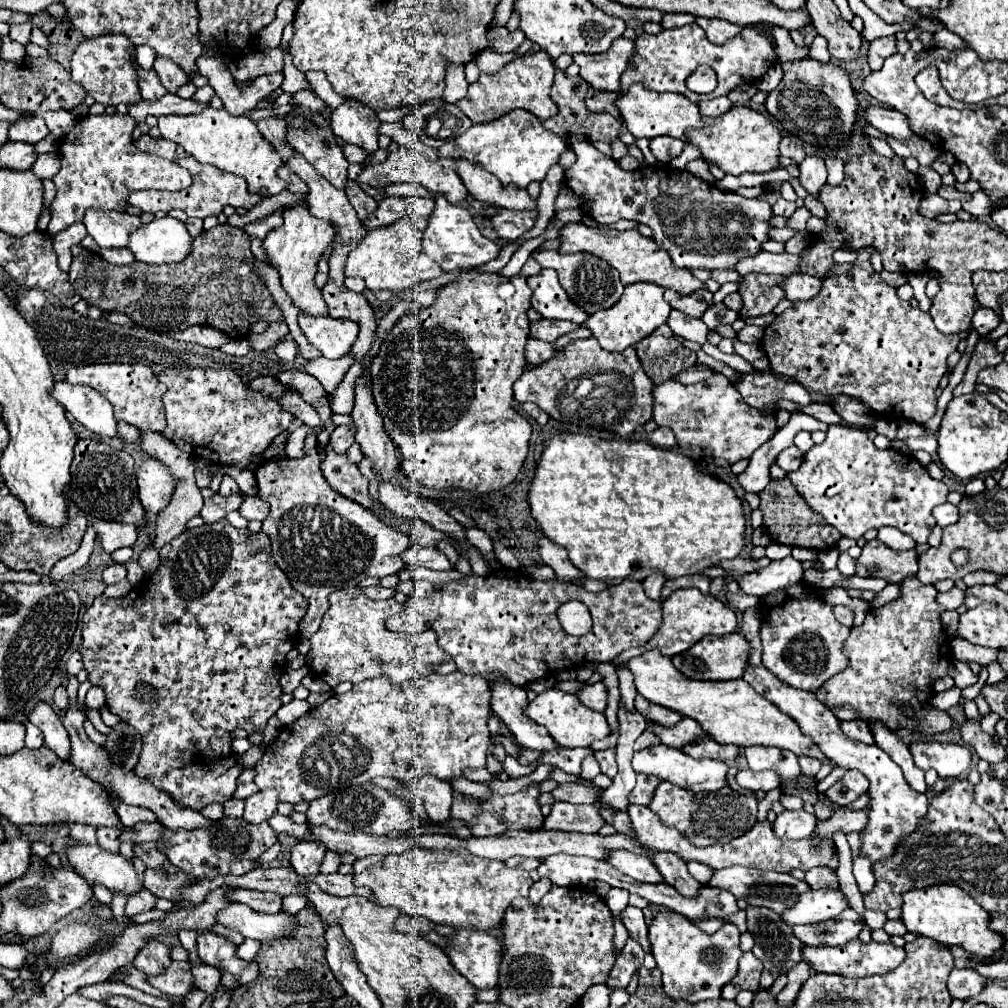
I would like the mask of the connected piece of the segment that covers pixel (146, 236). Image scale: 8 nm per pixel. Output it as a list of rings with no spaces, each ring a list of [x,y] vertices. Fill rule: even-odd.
[[[164,216],[132,232],[128,248],[140,262],[168,264],[184,260],[192,252],[192,240],[184,222]]]

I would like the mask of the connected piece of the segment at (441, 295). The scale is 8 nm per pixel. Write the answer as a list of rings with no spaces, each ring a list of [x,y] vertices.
[[[476,268],[470,270],[456,270],[458,280],[454,280],[448,286],[442,286],[436,290],[436,300],[432,306],[428,308],[420,308],[420,310],[412,310],[406,312],[396,324],[394,328],[386,334],[378,354],[374,356],[372,364],[370,364],[370,372],[372,372],[372,394],[374,394],[374,402],[378,406],[378,414],[384,420],[384,430],[386,434],[392,438],[392,442],[400,448],[402,452],[402,468],[404,472],[410,476],[410,480],[414,480],[416,484],[424,484],[424,486],[436,486],[436,488],[448,488],[448,486],[458,486],[464,490],[474,490],[474,492],[492,492],[498,488],[504,488],[506,484],[510,484],[524,458],[528,452],[528,440],[530,440],[530,424],[524,416],[520,416],[512,402],[514,402],[514,392],[512,386],[514,382],[520,378],[520,374],[526,370],[526,356],[524,356],[524,344],[528,342],[528,330],[530,330],[530,320],[526,316],[526,312],[532,308],[530,300],[532,300],[532,290],[526,284],[526,278],[522,274],[512,276],[512,278],[504,278],[496,272],[480,272]]]

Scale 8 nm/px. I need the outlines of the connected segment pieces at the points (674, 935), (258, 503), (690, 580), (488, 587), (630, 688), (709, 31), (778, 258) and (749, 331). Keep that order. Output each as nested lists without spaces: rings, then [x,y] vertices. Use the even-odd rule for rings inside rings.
[[[664,910],[652,918],[648,930],[652,954],[656,958],[658,970],[662,972],[662,988],[672,1000],[696,1004],[708,998],[720,998],[722,986],[728,984],[738,972],[738,960],[742,956],[738,946],[740,932],[732,922],[724,922],[718,932],[706,934],[682,914]]]
[[[244,496],[244,502],[240,506],[240,516],[246,520],[264,520],[268,516],[268,504],[260,498]]]
[[[694,574],[694,576],[682,576],[678,580],[672,580],[672,582],[666,582],[666,586],[670,588],[698,588],[700,592],[708,594],[710,592],[710,578],[704,576],[704,574]]]
[[[496,570],[486,576],[470,576],[468,580],[460,584],[446,584],[436,586],[436,594],[430,598],[408,598],[404,610],[396,616],[392,616],[386,624],[394,632],[408,632],[408,634],[420,634],[424,630],[434,630],[438,634],[438,646],[452,656],[458,670],[464,674],[480,674],[488,682],[498,682],[502,676],[506,682],[512,682],[514,686],[524,688],[534,678],[544,678],[548,672],[556,674],[564,668],[578,668],[578,664],[588,662],[610,662],[614,660],[622,650],[644,646],[654,632],[660,626],[662,614],[660,614],[660,602],[650,600],[644,594],[644,588],[640,582],[624,580],[620,584],[614,584],[602,592],[588,592],[582,586],[566,584],[566,582],[538,582],[528,576],[524,576],[518,570]],[[568,600],[580,600],[588,606],[594,626],[590,634],[576,638],[566,636],[562,626],[556,620],[556,610],[560,604]]]
[[[616,670],[618,678],[620,678],[620,696],[624,702],[626,710],[636,710],[634,708],[634,698],[636,698],[636,688],[634,688],[634,678],[630,676],[628,670]]]
[[[696,18],[696,22],[706,32],[708,40],[714,42],[714,44],[722,44],[728,38],[732,38],[734,34],[740,32],[740,26],[738,24],[732,24],[732,22],[720,20],[720,18]]]
[[[760,252],[754,258],[744,258],[736,264],[736,272],[740,276],[746,276],[750,272],[760,274],[774,274],[774,276],[790,276],[800,272],[800,254],[770,254]]]
[[[744,326],[740,332],[736,332],[736,340],[760,344],[760,340],[762,340],[762,328],[760,326]]]

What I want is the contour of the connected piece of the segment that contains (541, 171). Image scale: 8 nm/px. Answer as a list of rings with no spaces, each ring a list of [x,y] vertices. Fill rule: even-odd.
[[[518,108],[498,118],[496,122],[470,126],[460,138],[438,148],[438,154],[442,158],[462,158],[476,166],[482,166],[484,170],[492,172],[502,182],[502,186],[514,184],[526,188],[534,180],[542,182],[550,166],[558,162],[564,150],[566,144],[562,142],[560,136],[552,134],[550,130],[544,130],[542,122],[534,114]]]

